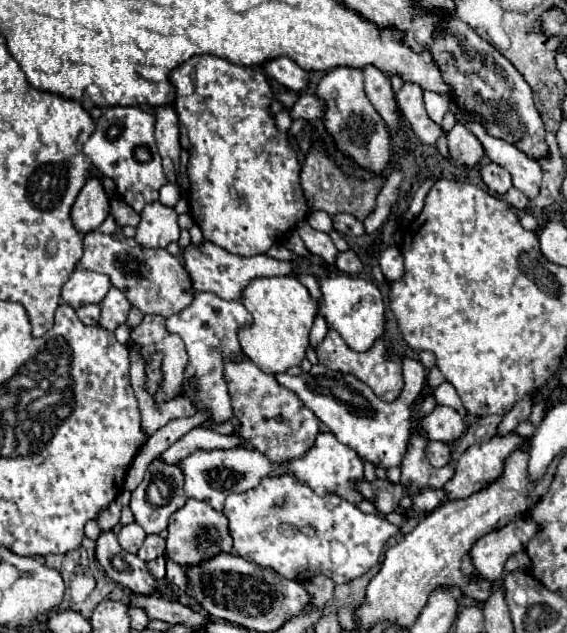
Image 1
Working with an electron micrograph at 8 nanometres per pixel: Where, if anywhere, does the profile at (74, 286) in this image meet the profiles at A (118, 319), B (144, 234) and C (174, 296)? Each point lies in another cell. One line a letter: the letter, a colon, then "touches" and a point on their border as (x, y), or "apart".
A: touches (105, 294)
B: apart
C: touches (98, 272)

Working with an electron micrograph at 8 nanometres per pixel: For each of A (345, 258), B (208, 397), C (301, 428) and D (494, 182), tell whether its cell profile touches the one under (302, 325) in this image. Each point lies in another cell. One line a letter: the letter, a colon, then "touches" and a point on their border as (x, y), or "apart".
A: apart
B: touches (244, 326)
C: touches (258, 367)
D: apart

